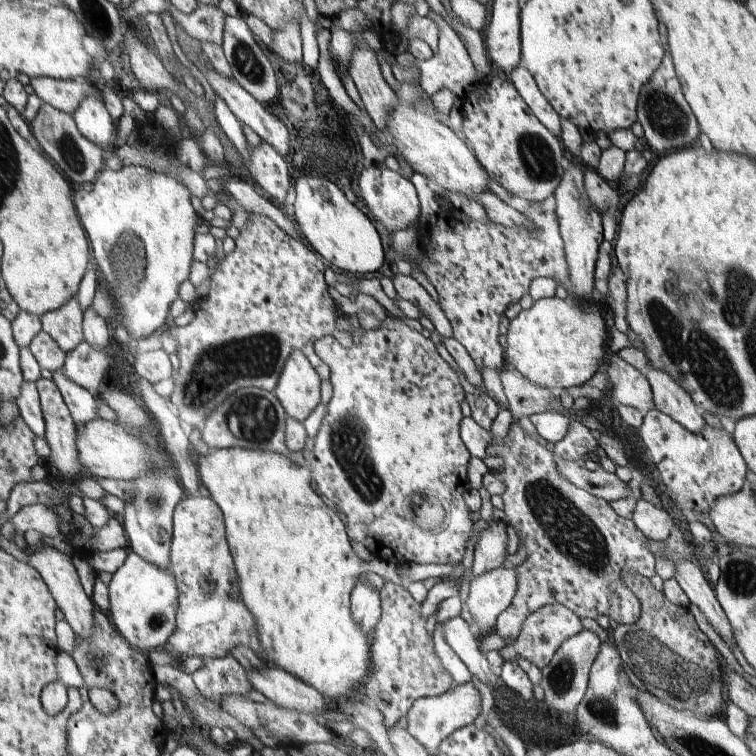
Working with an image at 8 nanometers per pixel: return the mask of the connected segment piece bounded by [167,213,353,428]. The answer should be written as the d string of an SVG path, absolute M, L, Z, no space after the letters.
M252 213L248 224L235 239L236 248L228 254L212 272L209 294L198 298L193 304L194 320L188 326L178 327L172 323L167 328L178 341L180 369L175 379L175 389L169 400L178 408L178 416L193 428L200 428L209 414L231 393L240 387L257 387L273 392L280 383L285 365L294 351L305 354L322 382L330 381L332 370L316 352L316 343L325 335L336 337L342 345L352 347L350 330L338 330L338 308L332 300L326 280L324 262L318 254L310 252L302 240L286 236L274 220L268 216Z

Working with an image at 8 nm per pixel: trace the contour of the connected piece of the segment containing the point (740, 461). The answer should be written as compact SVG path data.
M653 407L643 416L640 438L650 451L650 460L662 478L662 488L667 488L670 499L681 510L710 513L715 501L743 490L748 468L742 454L726 430L711 428L707 424L701 434L691 434L670 416Z

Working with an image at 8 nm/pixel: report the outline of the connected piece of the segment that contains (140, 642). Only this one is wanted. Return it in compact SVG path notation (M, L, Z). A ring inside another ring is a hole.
M133 551L112 576L109 591L110 620L117 632L139 652L152 652L165 648L169 637L176 631L180 590L173 575L145 562Z

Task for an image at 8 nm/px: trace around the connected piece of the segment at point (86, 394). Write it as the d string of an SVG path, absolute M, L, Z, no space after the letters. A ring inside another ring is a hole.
M61 370L52 373L53 380L58 390L60 390L75 427L82 429L88 422L97 420L99 418L97 412L99 400L96 395L62 375Z

